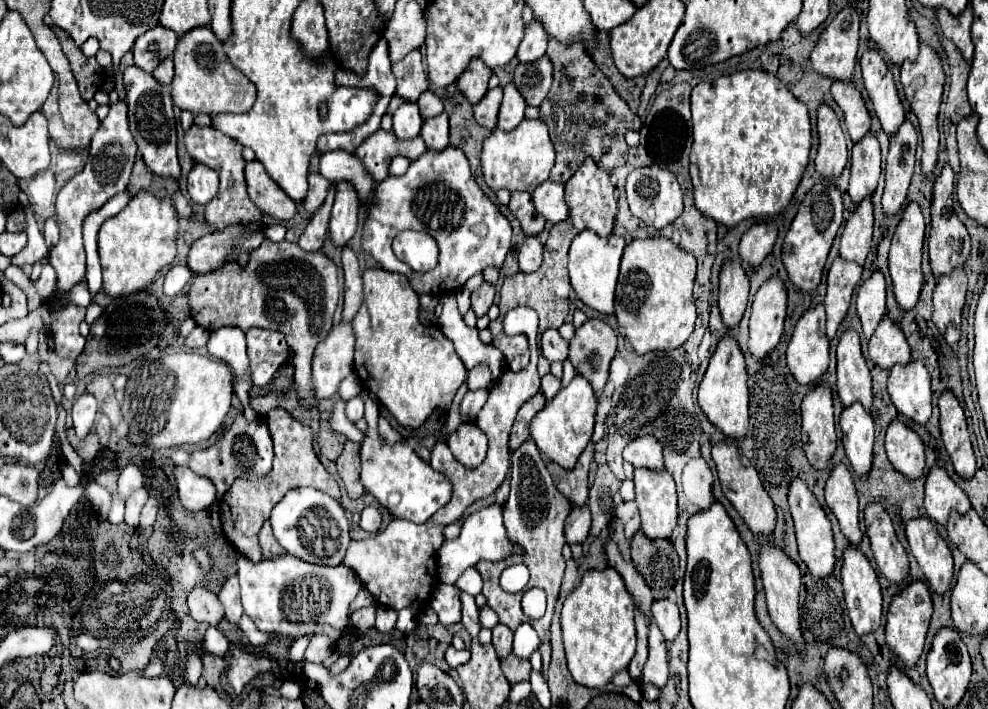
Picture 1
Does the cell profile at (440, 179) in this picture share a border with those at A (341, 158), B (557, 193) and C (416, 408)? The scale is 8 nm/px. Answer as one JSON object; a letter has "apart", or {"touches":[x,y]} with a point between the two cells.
{"A":{"touches":[371,194]},"B":"apart","C":{"touches":[403,275]}}

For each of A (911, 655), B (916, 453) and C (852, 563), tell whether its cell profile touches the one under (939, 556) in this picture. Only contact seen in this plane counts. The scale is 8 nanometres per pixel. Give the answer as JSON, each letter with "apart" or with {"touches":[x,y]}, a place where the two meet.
{"A":{"touches":[928,587]},"B":"apart","C":"apart"}

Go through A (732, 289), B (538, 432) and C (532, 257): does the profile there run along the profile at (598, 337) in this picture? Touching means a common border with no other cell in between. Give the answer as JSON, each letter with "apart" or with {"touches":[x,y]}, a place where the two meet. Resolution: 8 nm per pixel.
{"A":"apart","B":{"touches":[588,382]},"C":"apart"}

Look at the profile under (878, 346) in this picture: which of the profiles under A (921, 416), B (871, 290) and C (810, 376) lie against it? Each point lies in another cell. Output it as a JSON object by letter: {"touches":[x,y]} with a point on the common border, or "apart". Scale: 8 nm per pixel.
{"A":{"touches":[899,364]},"B":{"touches":[876,327]},"C":"apart"}

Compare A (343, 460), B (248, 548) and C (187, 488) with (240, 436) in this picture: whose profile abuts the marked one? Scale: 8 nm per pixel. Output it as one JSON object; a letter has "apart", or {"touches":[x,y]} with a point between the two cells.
{"A":"apart","B":{"touches":[255,476]},"C":{"touches":[205,477]}}

